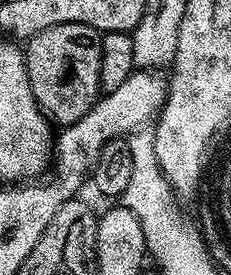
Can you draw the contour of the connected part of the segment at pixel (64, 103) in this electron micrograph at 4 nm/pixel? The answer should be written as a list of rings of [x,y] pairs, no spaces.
[[[56,24],[52,28],[46,28],[36,36],[32,36],[24,46],[24,61],[28,72],[28,84],[32,88],[32,96],[36,104],[41,108],[43,114],[50,119],[51,123],[65,128],[76,124],[100,97],[102,85],[101,64],[102,64],[102,39],[103,35],[96,28],[88,24]]]

